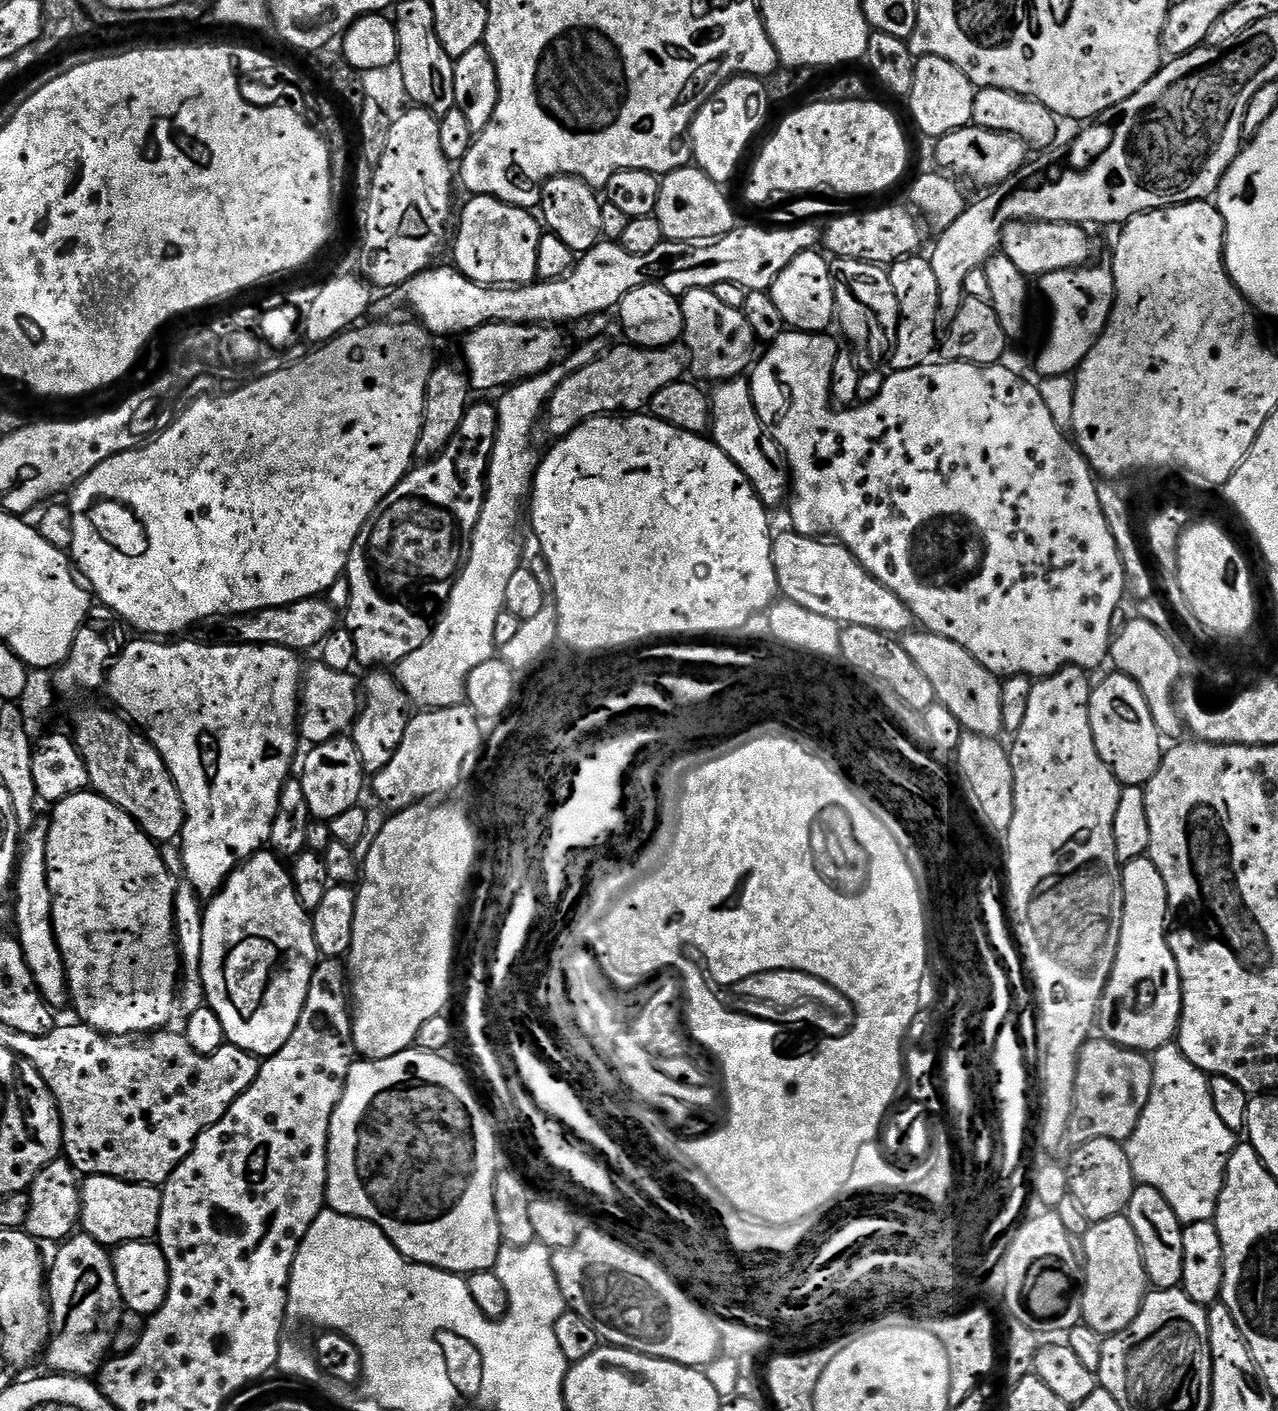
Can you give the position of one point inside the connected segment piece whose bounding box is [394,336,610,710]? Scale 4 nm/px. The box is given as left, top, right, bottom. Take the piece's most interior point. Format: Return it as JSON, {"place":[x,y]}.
{"place":[436,675]}

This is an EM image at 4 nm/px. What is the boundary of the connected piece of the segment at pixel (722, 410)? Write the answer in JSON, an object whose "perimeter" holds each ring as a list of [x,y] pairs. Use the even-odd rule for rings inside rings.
{"perimeter":[[[737,378],[725,380],[711,389],[710,403],[712,405],[712,423],[710,439],[746,474],[750,486],[758,494],[764,507],[775,510],[784,499],[790,496],[790,469],[784,454],[768,434],[763,422],[758,418],[758,410],[754,406],[752,386],[747,379]]]}

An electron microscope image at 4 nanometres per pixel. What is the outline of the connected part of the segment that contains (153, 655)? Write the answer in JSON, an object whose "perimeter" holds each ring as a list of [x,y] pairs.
{"perimeter":[[[160,638],[129,639],[121,647],[120,655],[113,659],[106,677],[106,693],[113,700],[111,703],[131,723],[135,724],[166,762],[174,782],[178,786],[178,794],[182,794],[184,803],[184,828],[180,832],[178,841],[182,872],[187,883],[191,884],[196,895],[201,898],[211,898],[220,891],[220,887],[228,880],[233,870],[245,864],[255,852],[261,851],[270,841],[270,830],[274,826],[274,814],[278,814],[278,798],[282,786],[293,775],[294,765],[298,760],[296,744],[298,745],[298,725],[300,723],[300,694],[305,669],[300,668],[301,657],[282,646],[269,644],[234,644],[231,642],[211,642],[212,644],[199,644],[196,640],[176,638],[165,642]]]}

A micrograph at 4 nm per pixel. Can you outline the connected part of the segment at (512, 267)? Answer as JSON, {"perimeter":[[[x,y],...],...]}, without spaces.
{"perimeter":[[[472,196],[460,212],[460,225],[456,228],[455,267],[466,278],[479,284],[519,286],[536,280],[538,270],[538,244],[542,224],[527,208],[502,202],[493,196]]]}

